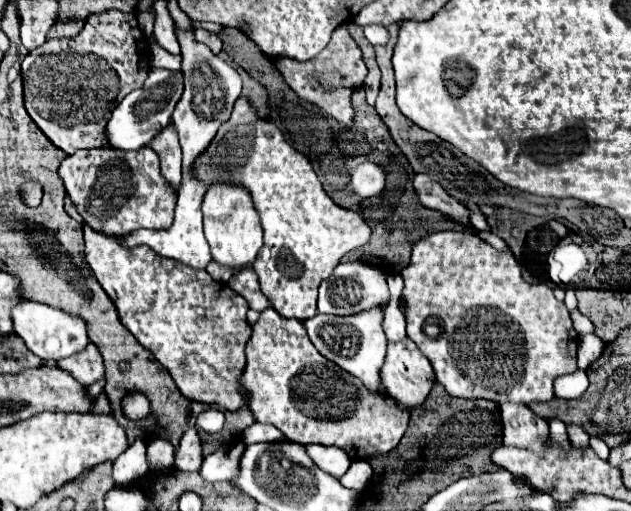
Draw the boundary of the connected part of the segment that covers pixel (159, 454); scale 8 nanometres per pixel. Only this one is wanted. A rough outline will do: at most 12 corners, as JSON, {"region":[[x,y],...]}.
{"region":[[157,438],[147,445],[147,461],[153,469],[174,464],[174,448]]}

